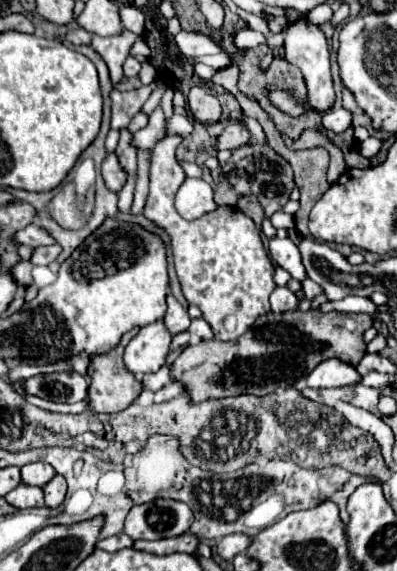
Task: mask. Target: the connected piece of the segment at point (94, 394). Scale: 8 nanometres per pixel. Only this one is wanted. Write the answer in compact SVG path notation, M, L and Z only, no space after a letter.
M138 329L128 331L114 349L110 349L108 353L94 355L90 359L90 365L88 365L88 377L90 377L88 407L90 407L90 411L94 411L94 413L118 413L118 411L126 409L128 405L132 405L132 401L140 395L142 383L136 381L134 375L128 373L128 369L122 363L122 351L126 347L126 341L130 341L136 333L138 333Z

